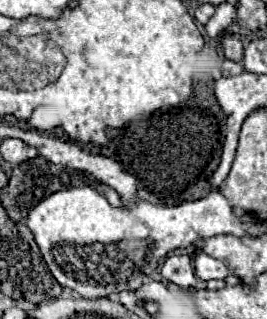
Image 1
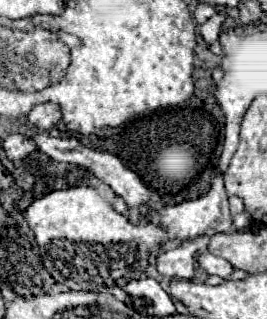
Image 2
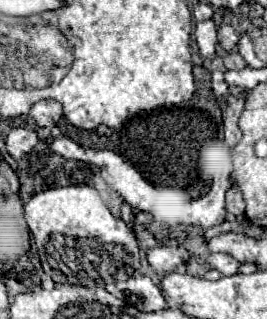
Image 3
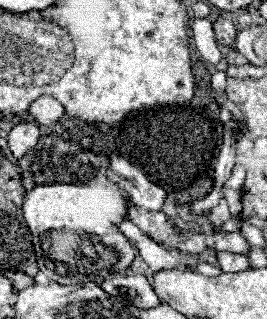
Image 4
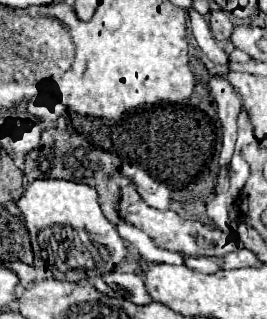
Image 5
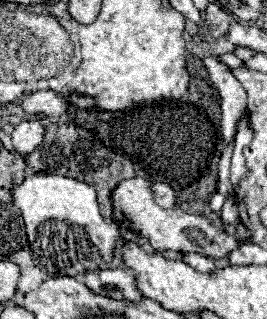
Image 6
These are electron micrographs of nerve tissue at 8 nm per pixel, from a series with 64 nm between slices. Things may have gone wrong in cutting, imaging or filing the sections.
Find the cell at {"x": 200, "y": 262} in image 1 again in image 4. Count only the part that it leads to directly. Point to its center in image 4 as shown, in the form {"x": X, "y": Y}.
{"x": 229, "y": 263}

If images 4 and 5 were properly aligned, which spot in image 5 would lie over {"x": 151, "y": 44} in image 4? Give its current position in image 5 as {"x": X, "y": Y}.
{"x": 151, "y": 44}

